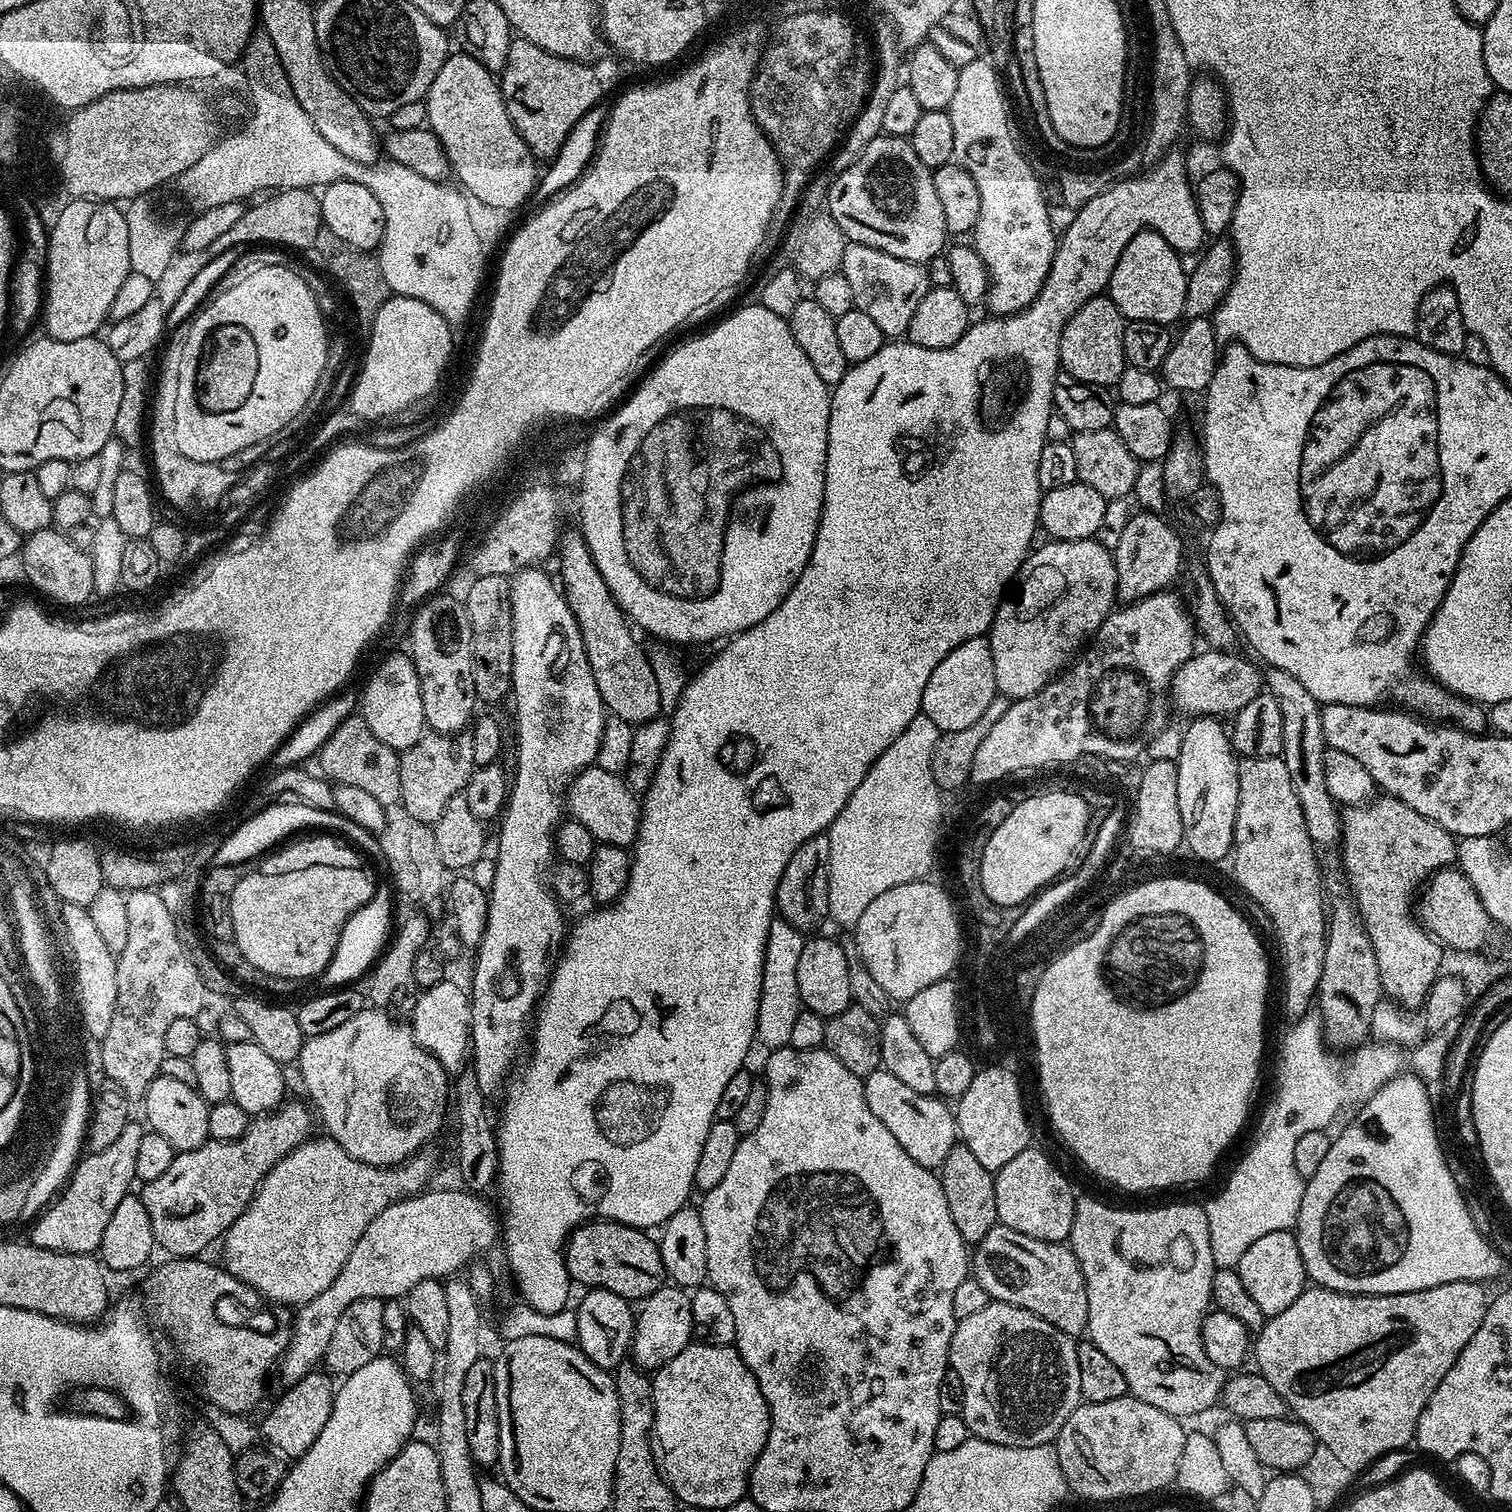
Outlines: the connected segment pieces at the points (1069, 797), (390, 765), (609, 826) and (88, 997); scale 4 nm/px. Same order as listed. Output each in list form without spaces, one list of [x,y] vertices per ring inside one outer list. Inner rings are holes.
[[[1044,792],[1014,803],[1010,816],[991,834],[981,856],[981,886],[989,901],[1010,910],[1040,880],[1048,880],[1056,868],[1070,863],[1084,838],[1088,819],[1089,806],[1076,792]]]
[[[349,714],[340,725],[326,738],[326,742],[320,747],[318,761],[319,771],[329,781],[346,786],[358,786],[367,790],[377,802],[385,806],[399,805],[400,799],[400,761],[397,749],[386,746],[374,730],[364,721],[363,715]]]
[[[597,766],[585,768],[566,789],[566,808],[571,819],[582,822],[600,844],[613,844],[623,849],[635,845],[641,805],[619,775]]]
[[[64,904],[61,909],[60,920],[64,923],[64,932],[72,947],[72,960],[76,963],[76,996],[80,999],[79,1023],[89,1037],[92,1035],[103,1038],[106,1030],[110,1030],[110,1018],[114,1018],[114,1006],[118,998],[116,956],[106,950],[106,942],[102,942],[102,937],[98,935],[87,908]]]

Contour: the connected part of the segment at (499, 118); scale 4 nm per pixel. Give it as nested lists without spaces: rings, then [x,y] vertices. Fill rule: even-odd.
[[[453,53],[435,76],[425,104],[428,108],[428,126],[436,133],[448,156],[449,167],[458,176],[457,181],[469,187],[470,192],[488,206],[515,210],[533,195],[540,176],[538,162],[512,122],[505,108],[497,77],[475,55]]]

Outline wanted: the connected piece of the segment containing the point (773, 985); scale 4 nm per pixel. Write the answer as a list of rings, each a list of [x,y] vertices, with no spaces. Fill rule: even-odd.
[[[779,918],[773,919],[768,931],[762,970],[762,990],[756,1019],[756,1040],[764,1043],[768,1050],[790,1045],[790,1033],[794,1021],[802,1010],[798,990],[798,958],[804,949],[805,937],[796,928]]]

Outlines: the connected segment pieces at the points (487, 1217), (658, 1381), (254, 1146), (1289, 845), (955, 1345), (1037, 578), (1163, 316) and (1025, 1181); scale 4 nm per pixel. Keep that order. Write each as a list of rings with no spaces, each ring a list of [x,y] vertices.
[[[434,1188],[417,1193],[415,1196],[405,1197],[389,1203],[378,1215],[371,1220],[369,1226],[363,1231],[362,1237],[350,1252],[346,1264],[338,1272],[331,1286],[310,1302],[301,1305],[292,1324],[292,1332],[277,1361],[276,1372],[285,1387],[291,1387],[304,1378],[323,1357],[326,1346],[329,1345],[330,1335],[338,1324],[338,1319],[345,1312],[346,1307],[362,1298],[374,1297],[376,1299],[397,1299],[407,1295],[418,1282],[428,1279],[443,1279],[453,1275],[471,1263],[480,1252],[488,1249],[500,1234],[498,1216],[491,1206],[480,1200],[475,1193],[457,1189],[443,1190]]]
[[[703,1342],[689,1344],[678,1358],[663,1364],[652,1376],[652,1389],[656,1415],[654,1440],[662,1457],[662,1475],[677,1501],[692,1508],[722,1510],[745,1499],[752,1471],[766,1446],[772,1419],[754,1374],[735,1347]]]
[[[285,1102],[275,1112],[253,1119],[240,1140],[209,1139],[194,1150],[177,1152],[162,1178],[143,1185],[140,1201],[146,1206],[146,1214],[150,1214],[157,1245],[164,1247],[169,1257],[199,1257],[223,1237],[248,1208],[265,1174],[287,1152],[293,1152],[313,1135],[313,1113],[304,1104]]]
[[[1244,758],[1239,765],[1240,793],[1230,861],[1241,890],[1268,915],[1276,931],[1276,944],[1280,947],[1280,976],[1284,979],[1284,1012],[1291,1018],[1299,1018],[1309,1011],[1308,1003],[1317,995],[1328,941],[1326,885],[1320,881],[1320,864],[1316,861],[1318,849],[1306,830],[1306,818],[1283,759]]]
[[[989,1302],[986,1310],[981,1310],[979,1314],[970,1314],[970,1318],[962,1318],[956,1321],[952,1341],[948,1347],[948,1362],[951,1371],[962,1378],[962,1390],[964,1391],[963,1418],[968,1424],[968,1431],[977,1440],[985,1440],[991,1444],[1001,1444],[1011,1448],[1029,1448],[1030,1446],[1051,1445],[1056,1439],[1056,1435],[1062,1430],[1066,1418],[1070,1418],[1072,1411],[1080,1405],[1080,1387],[1078,1386],[1078,1354],[1076,1353],[1077,1341],[1065,1332],[1060,1332],[1050,1322],[1030,1314],[1030,1310],[1022,1310],[1018,1306],[1001,1304],[999,1302]]]
[[[1096,538],[1076,541],[1052,540],[1037,552],[1029,551],[1024,558],[1024,565],[1016,571],[1016,578],[997,606],[992,627],[986,636],[994,658],[997,693],[1007,696],[1009,701],[1021,700],[1043,690],[1049,680],[1073,659],[1072,651],[1088,635],[1089,639],[1099,632],[1102,622],[1109,612],[1113,611],[1118,600],[1115,562],[1113,553],[1108,548],[1104,549],[1098,541]]]
[[[1141,230],[1126,242],[1106,289],[1125,321],[1145,320],[1172,326],[1183,317],[1189,273],[1180,260],[1181,253],[1154,231]]]
[[[1027,1152],[1018,1154],[995,1173],[997,1194],[997,1221],[1018,1234],[1026,1234],[1047,1244],[1067,1241],[1072,1234],[1076,1213],[1077,1193],[1072,1193],[1072,1184],[1060,1173],[1055,1159],[1046,1154]]]

